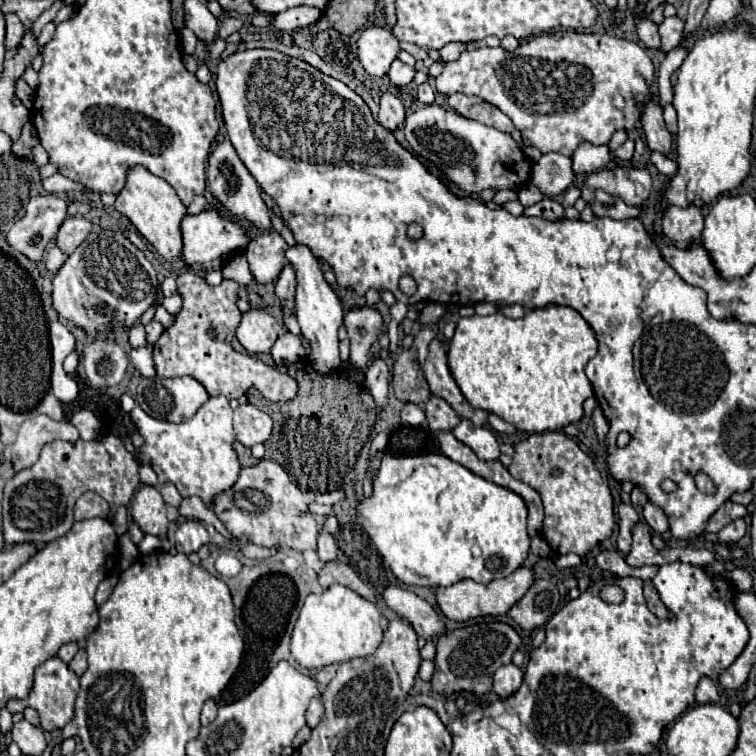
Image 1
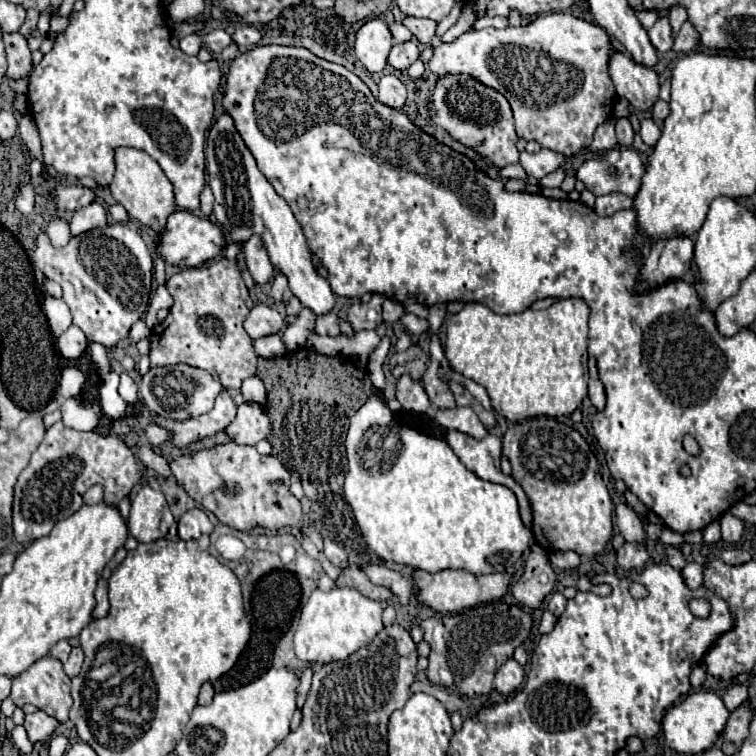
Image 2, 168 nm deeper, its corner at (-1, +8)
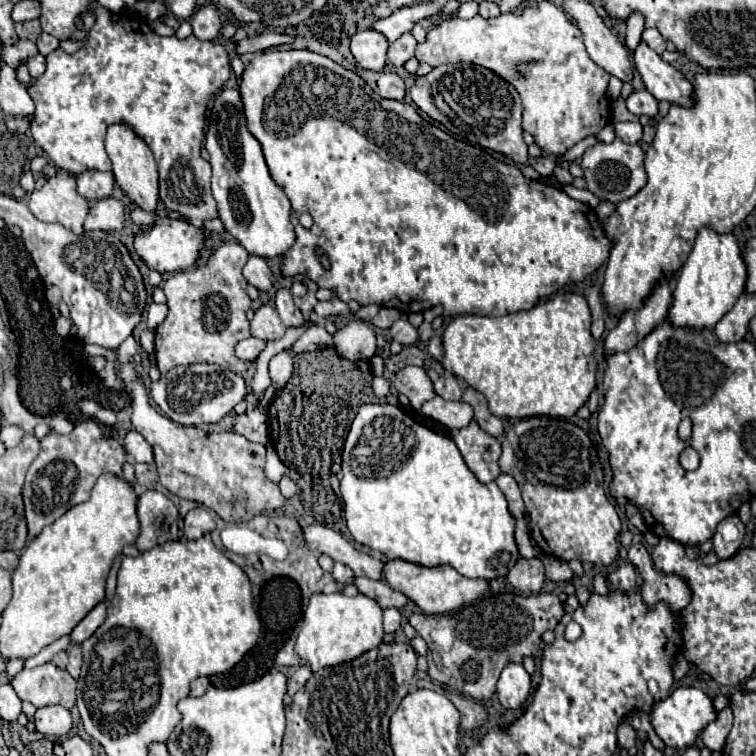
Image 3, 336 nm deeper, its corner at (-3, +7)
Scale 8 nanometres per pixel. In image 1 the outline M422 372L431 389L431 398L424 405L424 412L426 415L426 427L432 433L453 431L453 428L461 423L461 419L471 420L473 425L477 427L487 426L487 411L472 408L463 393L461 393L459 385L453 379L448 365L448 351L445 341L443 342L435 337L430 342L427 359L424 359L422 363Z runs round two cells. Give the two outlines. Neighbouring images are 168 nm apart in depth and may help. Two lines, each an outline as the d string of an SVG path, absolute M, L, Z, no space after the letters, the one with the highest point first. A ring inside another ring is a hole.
M434 338L428 347L427 359L423 360L422 372L431 389L431 395L443 398L461 419L471 420L473 425L487 426L487 411L472 408L455 383L448 365L446 342Z
M431 395L428 402L424 405L426 415L426 427L432 433L440 431L453 431L461 423L461 417L447 404L443 398Z

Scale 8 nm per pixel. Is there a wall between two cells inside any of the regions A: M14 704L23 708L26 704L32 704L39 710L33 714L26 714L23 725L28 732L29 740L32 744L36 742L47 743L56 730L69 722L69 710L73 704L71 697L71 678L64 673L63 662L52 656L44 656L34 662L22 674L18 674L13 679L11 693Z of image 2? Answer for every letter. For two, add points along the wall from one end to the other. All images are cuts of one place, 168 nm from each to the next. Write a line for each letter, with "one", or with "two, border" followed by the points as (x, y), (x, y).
A: two, border (39, 710), (41, 709), (49, 713), (61, 724)

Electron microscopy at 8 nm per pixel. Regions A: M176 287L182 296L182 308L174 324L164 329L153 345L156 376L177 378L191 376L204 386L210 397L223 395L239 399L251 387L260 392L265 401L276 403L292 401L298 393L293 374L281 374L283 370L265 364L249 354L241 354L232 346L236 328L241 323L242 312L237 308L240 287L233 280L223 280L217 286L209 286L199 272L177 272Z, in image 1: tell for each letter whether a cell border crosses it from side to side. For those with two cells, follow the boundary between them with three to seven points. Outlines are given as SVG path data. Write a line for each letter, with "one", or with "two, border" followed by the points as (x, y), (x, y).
A: one

